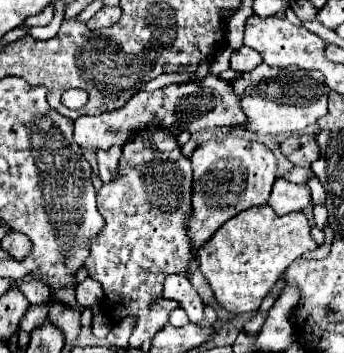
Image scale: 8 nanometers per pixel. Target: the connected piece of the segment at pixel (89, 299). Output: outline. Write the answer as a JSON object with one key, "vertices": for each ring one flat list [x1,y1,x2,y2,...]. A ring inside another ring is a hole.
{"vertices":[[87,277,77,286,77,302,83,307,93,307,98,305,104,299,104,293,99,282]]}

